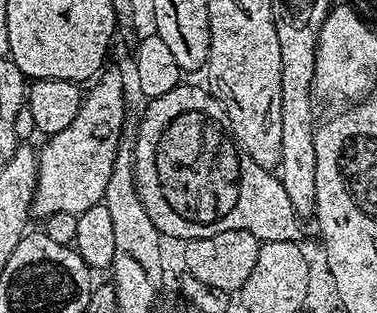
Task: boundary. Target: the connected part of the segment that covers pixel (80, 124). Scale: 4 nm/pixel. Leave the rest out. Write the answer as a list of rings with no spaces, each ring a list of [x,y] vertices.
[[[109,70],[103,71],[100,79],[91,83],[89,88],[68,130],[60,130],[45,141],[47,144],[43,148],[37,149],[38,177],[32,209],[35,217],[60,214],[60,210],[79,213],[88,210],[88,206],[103,203],[108,190],[108,178],[112,178],[112,166],[123,143],[126,88],[122,85],[121,74]]]

